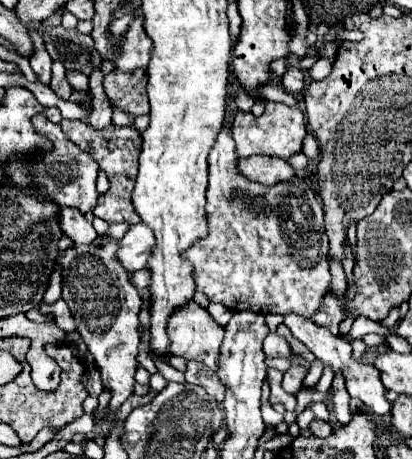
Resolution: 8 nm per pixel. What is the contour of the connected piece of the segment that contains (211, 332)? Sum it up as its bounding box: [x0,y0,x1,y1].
[169,302,223,372]

